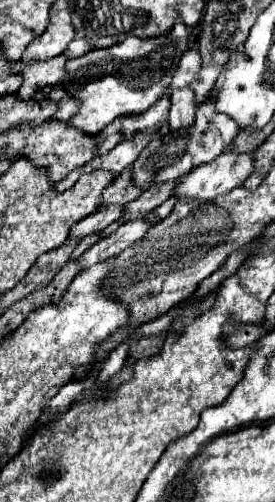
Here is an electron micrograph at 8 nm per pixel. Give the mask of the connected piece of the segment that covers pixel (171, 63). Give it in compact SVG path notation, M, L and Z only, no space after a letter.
M176 21L174 27L158 37L126 37L118 45L106 49L94 49L80 59L72 59L66 65L66 75L60 81L76 99L80 99L80 111L70 119L70 125L82 133L96 135L108 123L124 113L144 113L158 101L170 87L174 69L184 51L190 47L192 29L184 21Z

